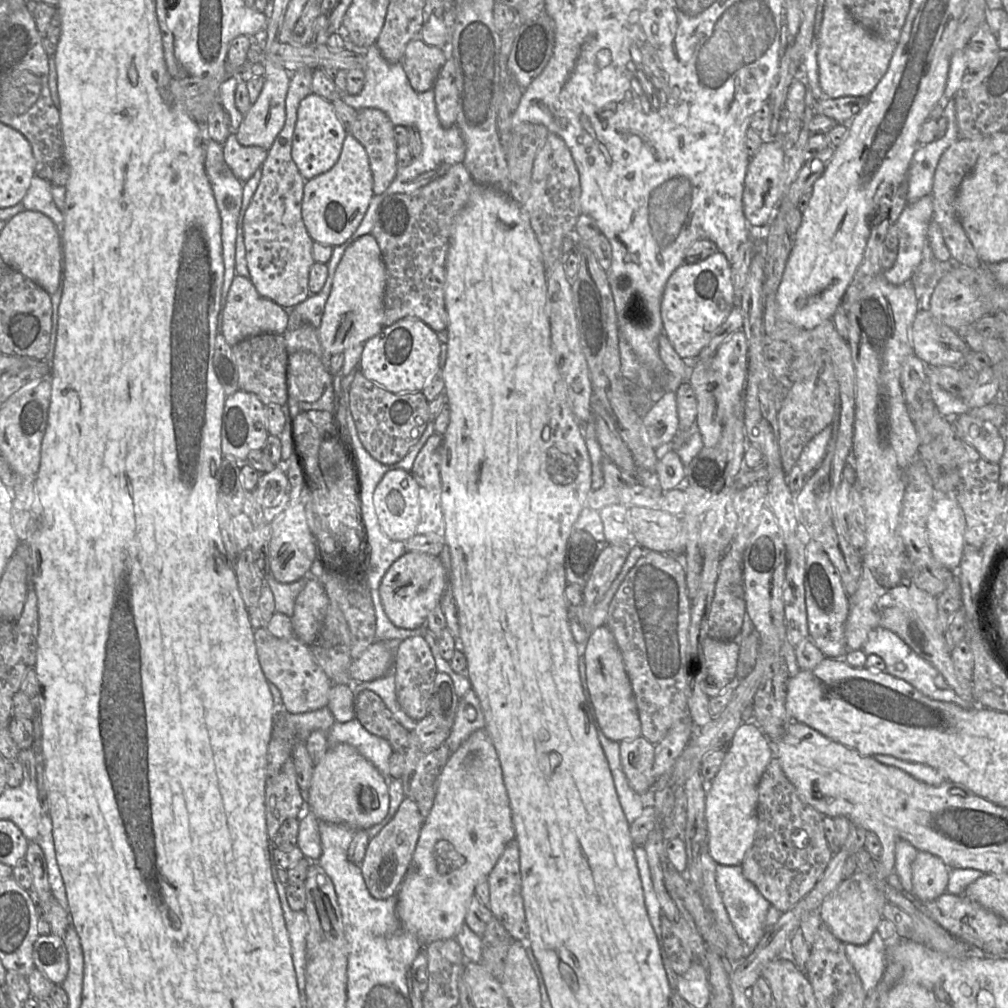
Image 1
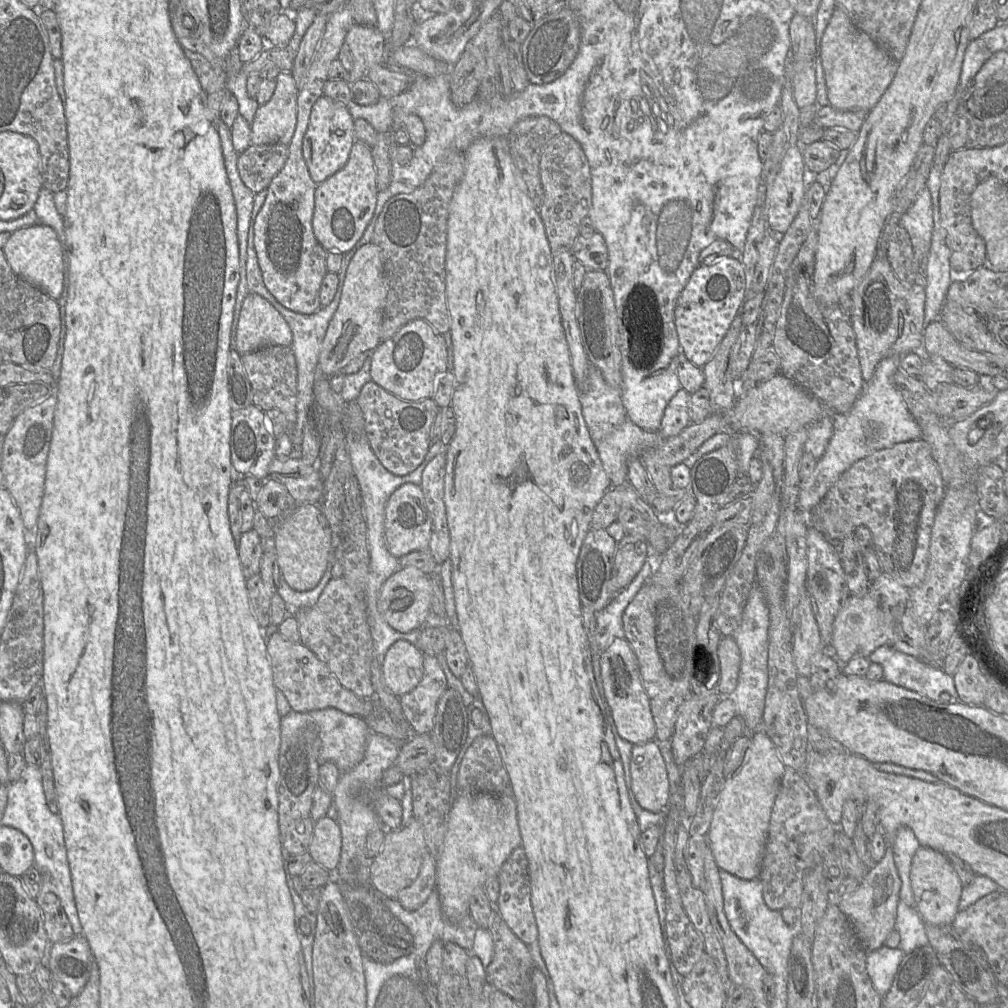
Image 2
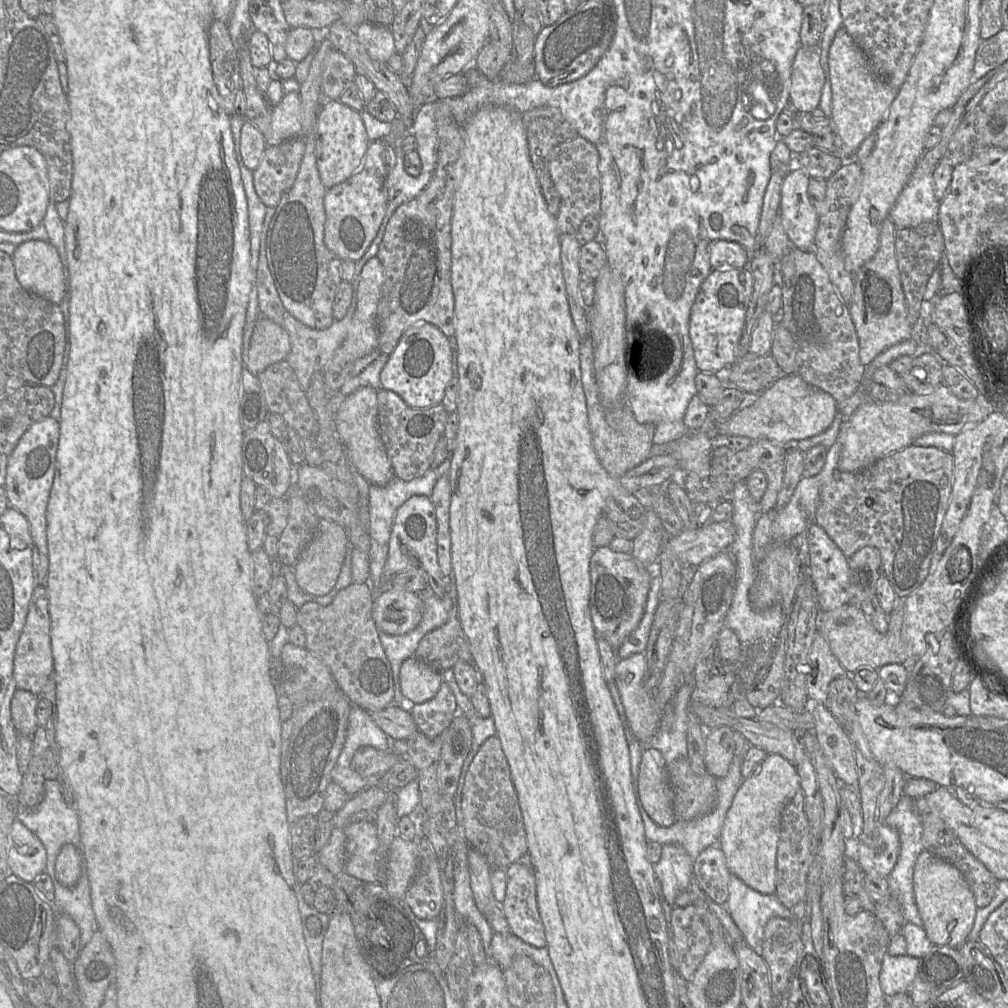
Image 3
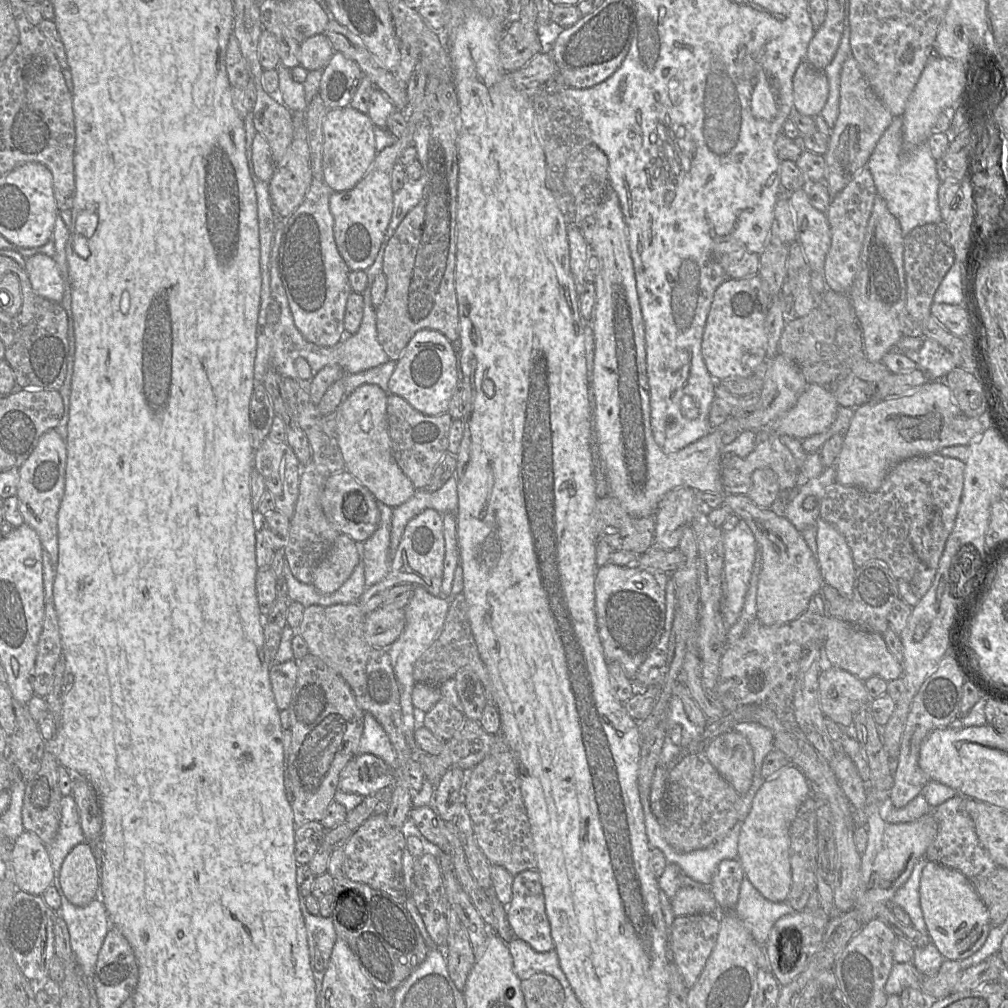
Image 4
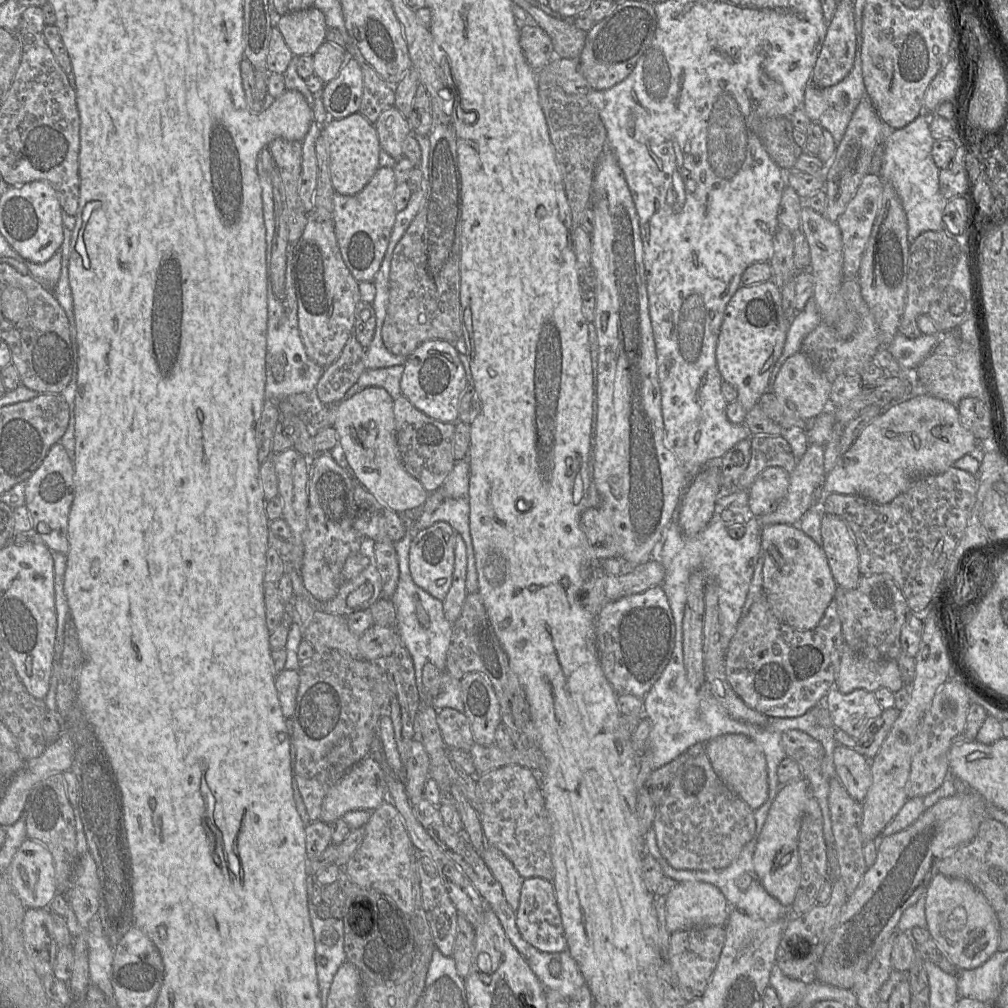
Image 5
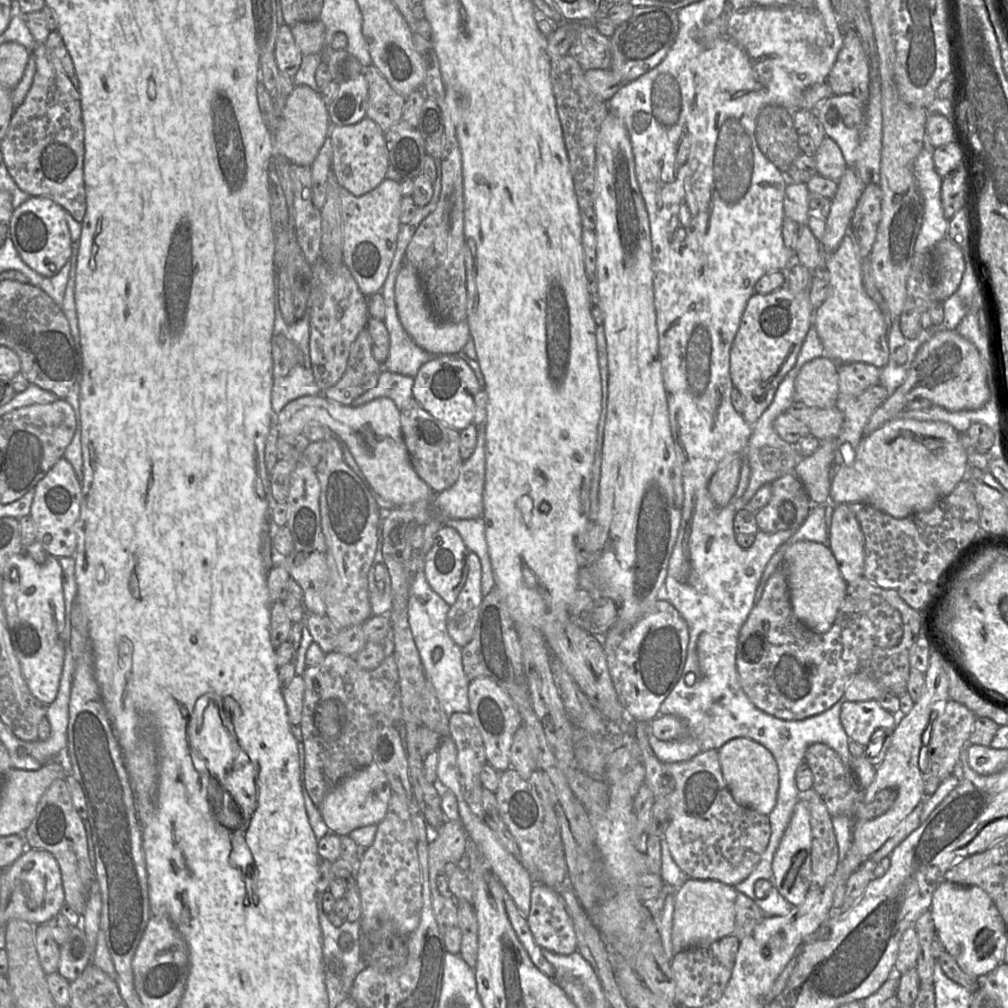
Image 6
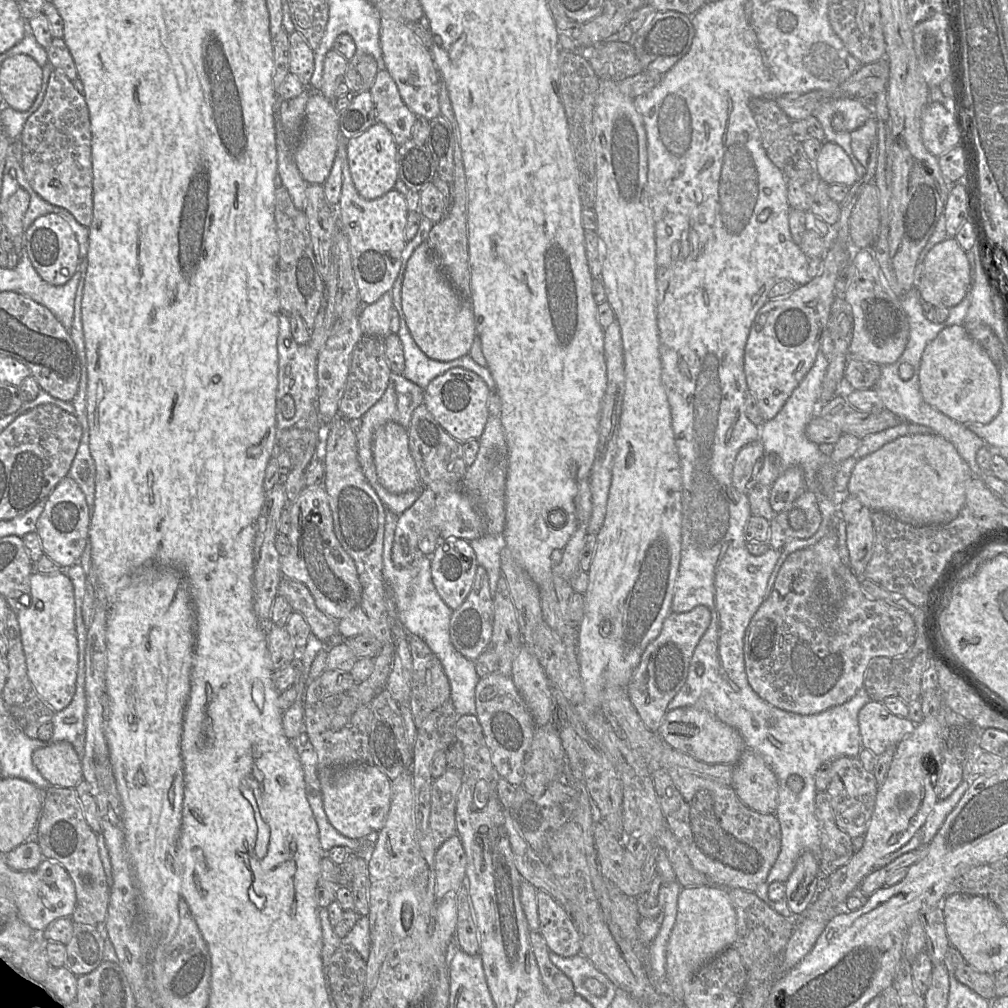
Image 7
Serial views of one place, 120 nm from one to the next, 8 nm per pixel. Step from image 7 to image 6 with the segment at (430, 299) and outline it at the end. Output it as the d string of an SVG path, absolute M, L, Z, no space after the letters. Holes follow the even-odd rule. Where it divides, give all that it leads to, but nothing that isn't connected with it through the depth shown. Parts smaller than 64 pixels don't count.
M403 261L396 278L395 302L397 314L407 333L418 346L431 355L457 354L463 350L470 339L470 327L467 320L452 323L442 321L436 316L416 269L406 261Z

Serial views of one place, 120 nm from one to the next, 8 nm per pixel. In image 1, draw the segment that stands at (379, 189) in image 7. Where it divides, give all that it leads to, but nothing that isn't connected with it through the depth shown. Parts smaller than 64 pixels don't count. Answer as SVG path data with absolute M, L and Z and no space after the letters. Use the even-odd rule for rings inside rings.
M313 93L305 97L297 111L291 152L301 175L309 180L330 170L339 160L347 134L332 101Z

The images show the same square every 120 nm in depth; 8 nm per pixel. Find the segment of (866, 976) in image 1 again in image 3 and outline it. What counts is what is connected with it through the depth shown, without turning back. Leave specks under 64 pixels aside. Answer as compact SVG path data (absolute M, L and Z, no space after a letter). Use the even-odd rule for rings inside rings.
M887 953L882 961L879 975L880 986L885 996L907 993L919 967L919 959L906 955L893 956Z

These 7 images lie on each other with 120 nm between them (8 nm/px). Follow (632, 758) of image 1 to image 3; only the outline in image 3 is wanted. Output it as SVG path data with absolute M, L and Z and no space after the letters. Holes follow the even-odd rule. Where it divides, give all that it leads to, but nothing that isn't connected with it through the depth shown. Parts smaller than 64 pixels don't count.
M648 743L643 748L635 785L636 801L641 802L649 817L658 825L671 826L676 816L672 807L672 790L667 764L660 751Z

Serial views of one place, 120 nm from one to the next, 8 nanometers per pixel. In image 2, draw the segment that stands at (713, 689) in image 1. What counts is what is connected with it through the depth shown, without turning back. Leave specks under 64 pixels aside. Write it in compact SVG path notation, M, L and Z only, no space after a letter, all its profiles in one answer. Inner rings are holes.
M721 636L718 644L720 662L720 682L717 692L722 696L730 696L738 682L740 669L740 650L732 637Z

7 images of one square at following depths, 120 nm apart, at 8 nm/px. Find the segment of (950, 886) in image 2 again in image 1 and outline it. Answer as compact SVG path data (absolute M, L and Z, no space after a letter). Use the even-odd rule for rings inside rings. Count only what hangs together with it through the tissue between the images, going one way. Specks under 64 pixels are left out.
M918 851L912 861L912 894L923 902L939 898L947 892L949 872L939 857Z

